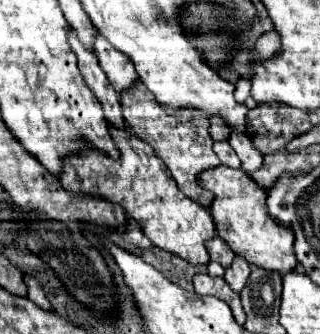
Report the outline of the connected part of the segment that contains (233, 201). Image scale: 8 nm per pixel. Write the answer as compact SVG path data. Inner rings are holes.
M217 166L201 172L199 184L213 192L215 198L211 204L211 216L215 220L217 236L223 238L235 254L241 254L249 264L277 272L289 272L297 266L293 254L293 232L267 214L265 190L259 188L247 172L239 168L235 170L227 166Z

